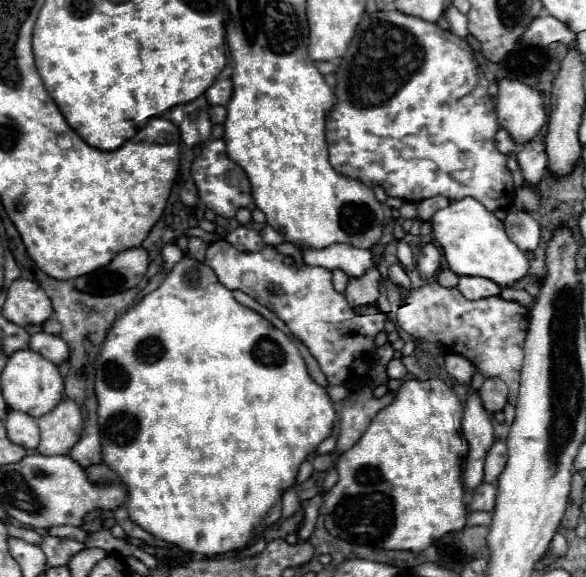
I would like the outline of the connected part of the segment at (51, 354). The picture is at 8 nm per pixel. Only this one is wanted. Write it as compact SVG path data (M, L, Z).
M38 332L30 338L30 350L40 352L46 360L50 360L56 366L66 362L68 354L70 354L66 342L60 336L52 336L52 334L46 334L46 332Z

